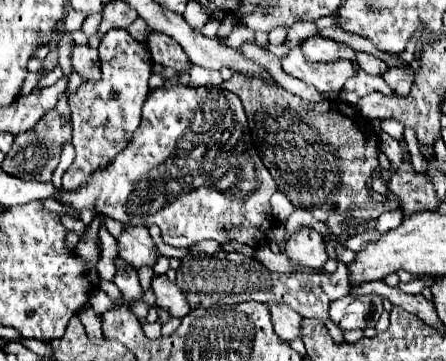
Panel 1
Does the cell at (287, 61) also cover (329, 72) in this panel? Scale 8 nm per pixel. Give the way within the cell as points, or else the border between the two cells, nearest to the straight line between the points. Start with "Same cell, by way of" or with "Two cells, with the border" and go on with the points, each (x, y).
Same cell, by way of (303, 68)

